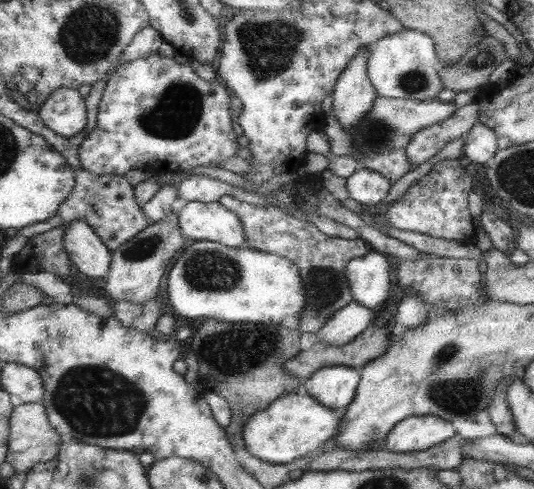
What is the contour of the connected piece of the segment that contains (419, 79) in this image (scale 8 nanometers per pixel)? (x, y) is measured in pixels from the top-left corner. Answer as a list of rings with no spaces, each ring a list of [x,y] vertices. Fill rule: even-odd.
[[[399,30],[395,34],[383,36],[367,50],[367,78],[377,96],[383,98],[437,102],[437,94],[443,90],[437,70],[439,66],[433,38],[417,30]]]

